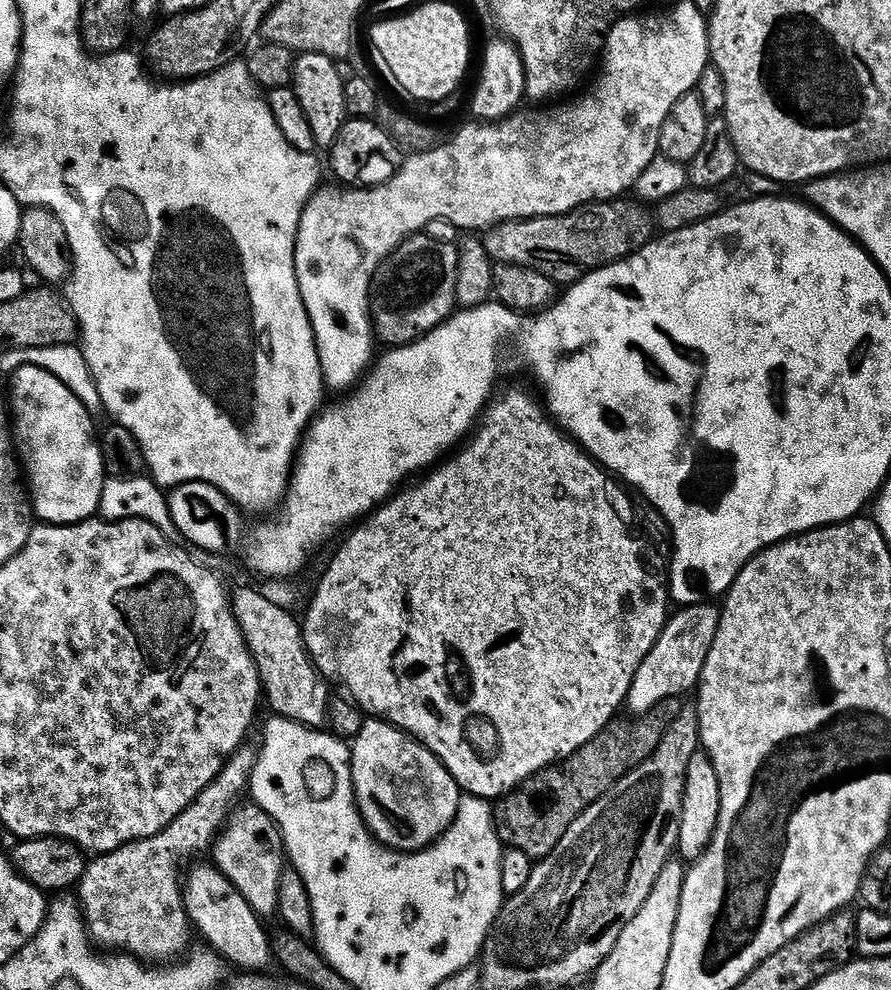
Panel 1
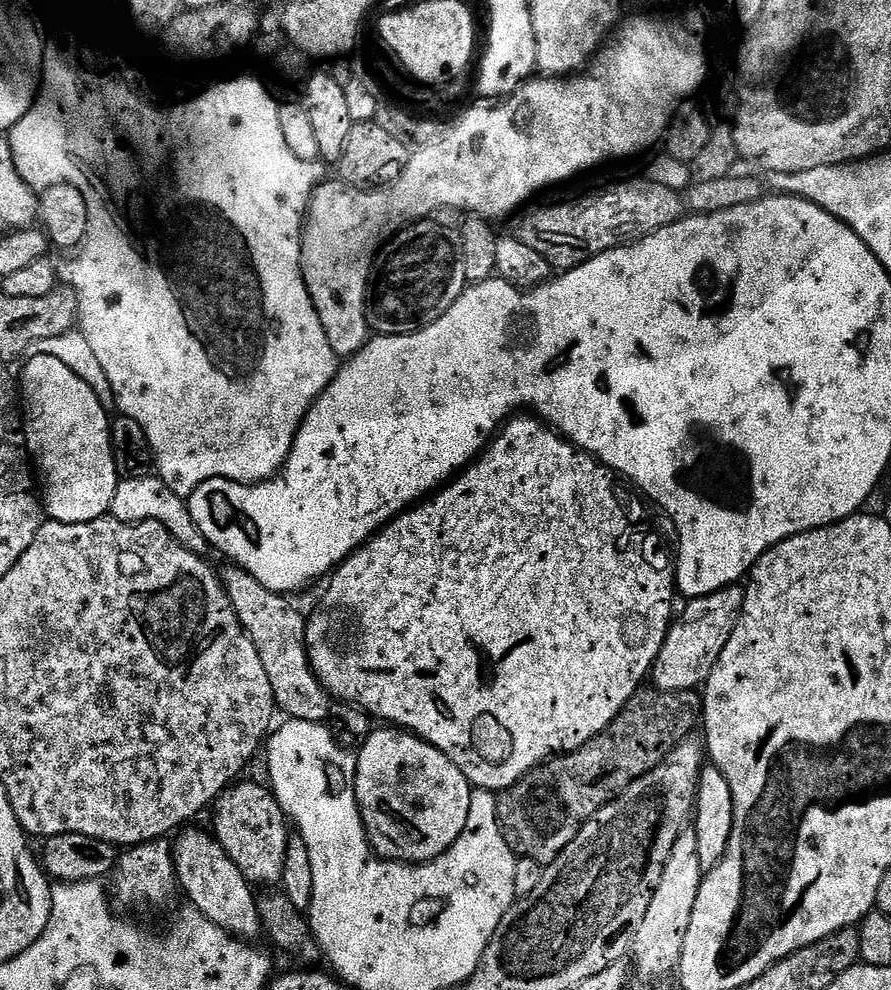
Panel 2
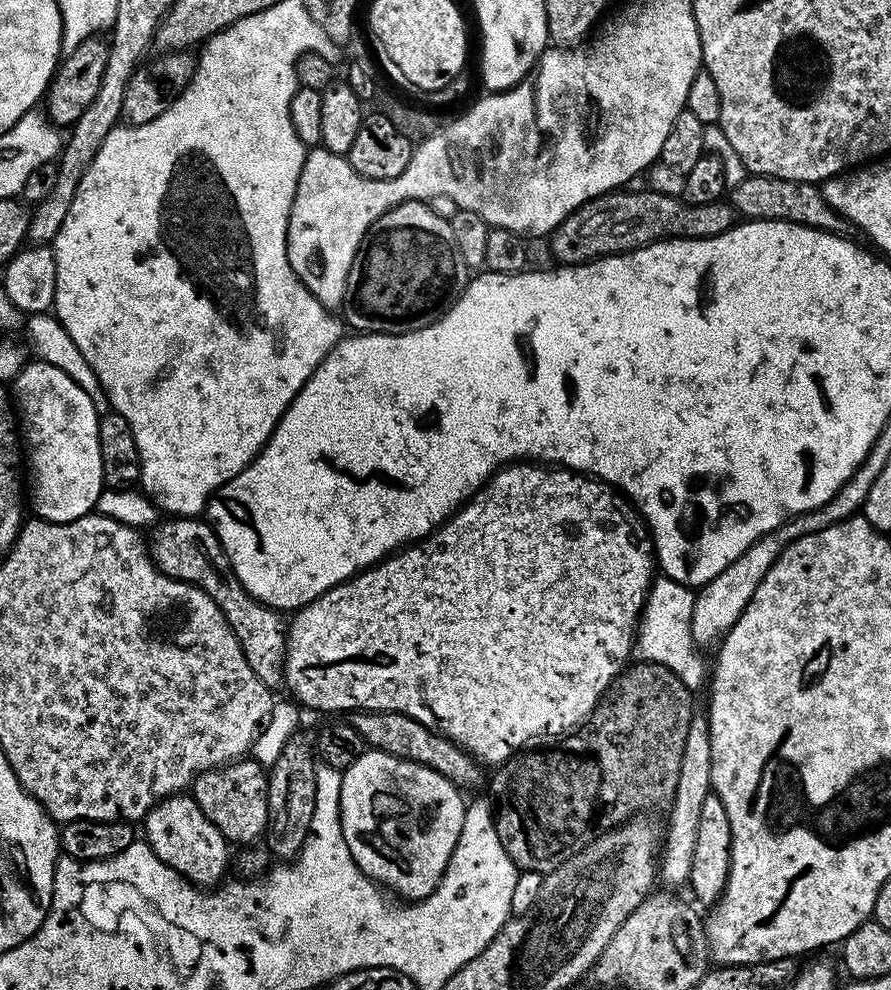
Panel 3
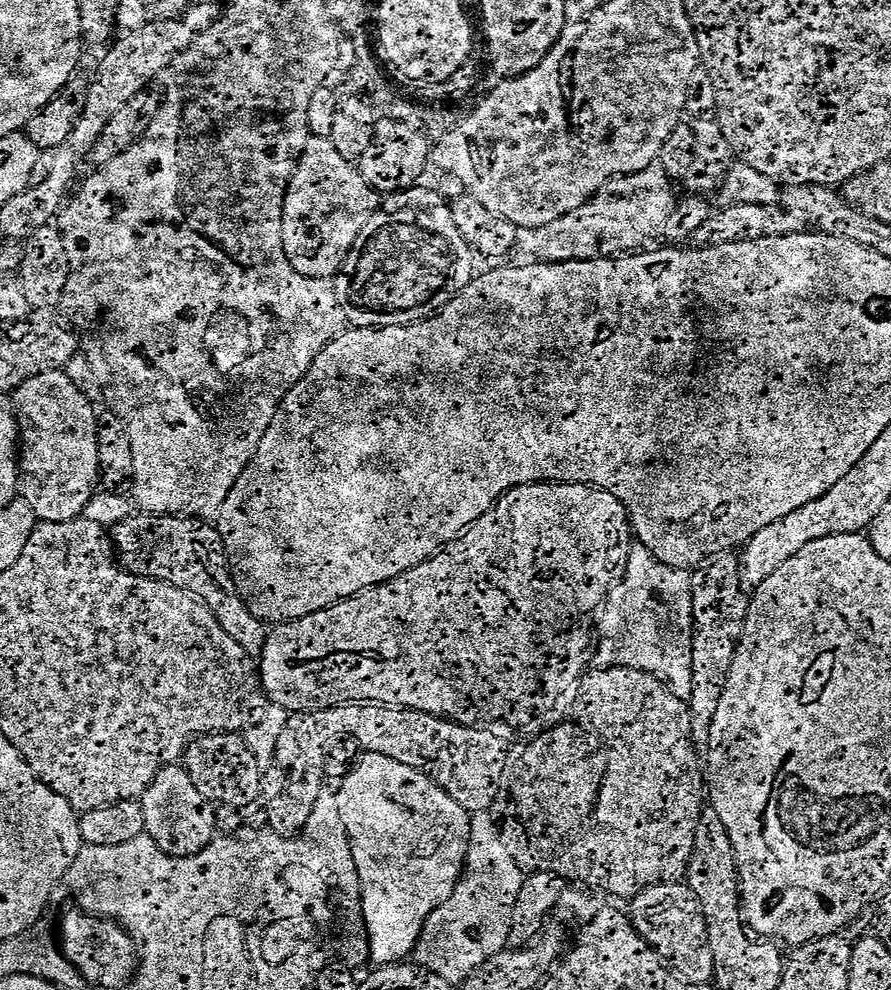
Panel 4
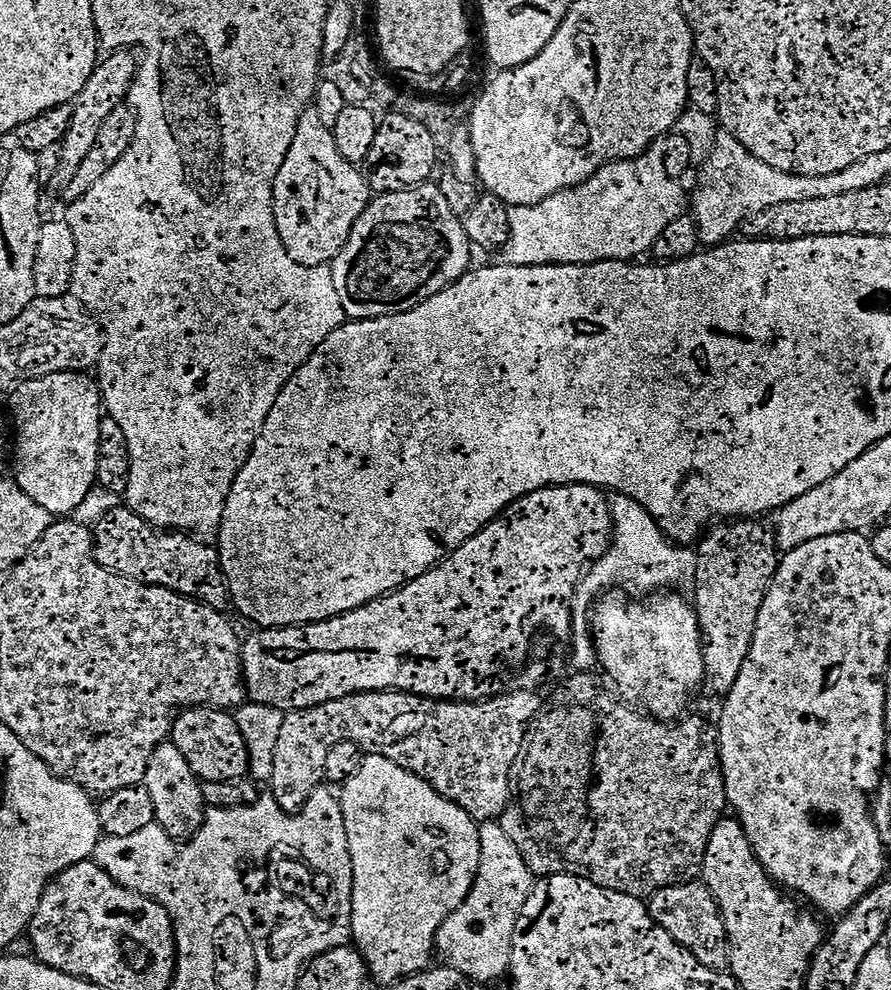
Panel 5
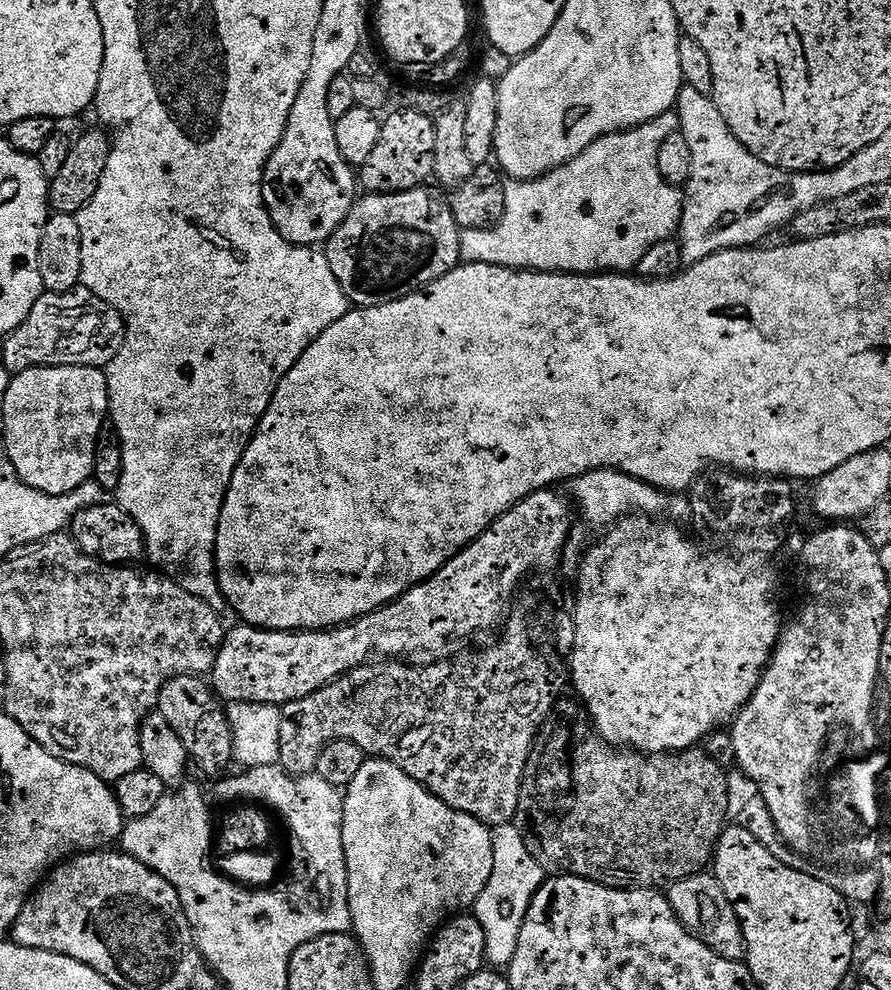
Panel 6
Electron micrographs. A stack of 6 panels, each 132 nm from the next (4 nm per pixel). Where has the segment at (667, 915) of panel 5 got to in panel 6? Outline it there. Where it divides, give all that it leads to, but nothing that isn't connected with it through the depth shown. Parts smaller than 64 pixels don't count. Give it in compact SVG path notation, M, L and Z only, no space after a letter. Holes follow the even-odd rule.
M701 874L688 880L679 880L667 889L666 895L681 924L703 944L713 948L718 955L727 960L745 959L744 932L740 929L740 919L737 918L732 903L726 898L715 875Z

